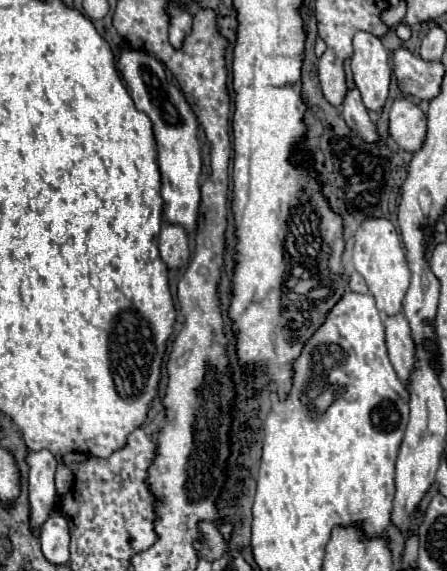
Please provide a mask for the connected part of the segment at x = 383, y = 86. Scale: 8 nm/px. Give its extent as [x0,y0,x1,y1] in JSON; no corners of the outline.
[351,31,391,111]

